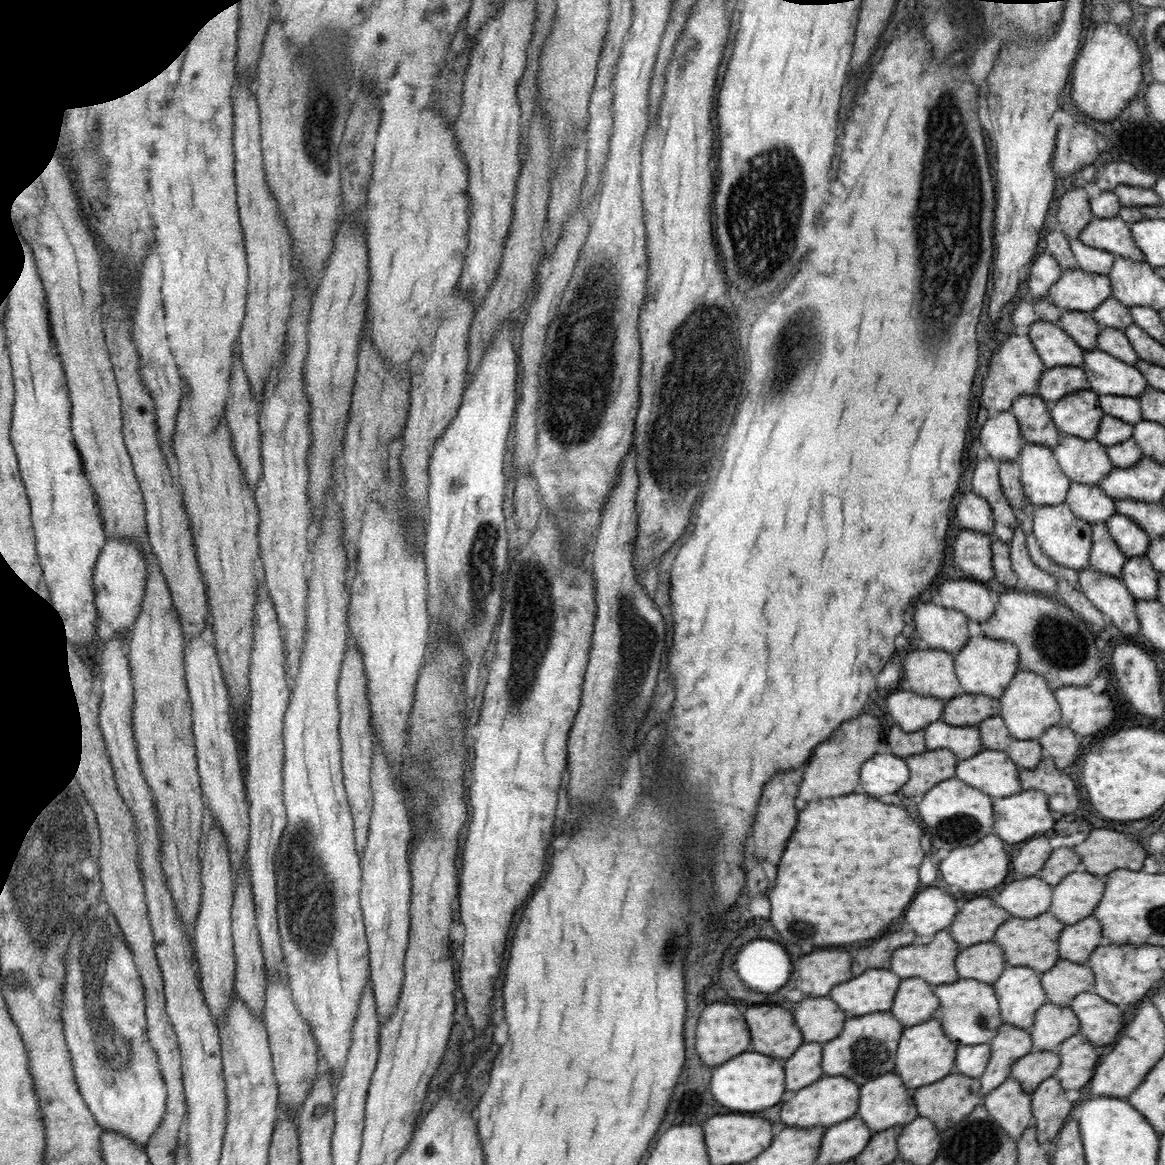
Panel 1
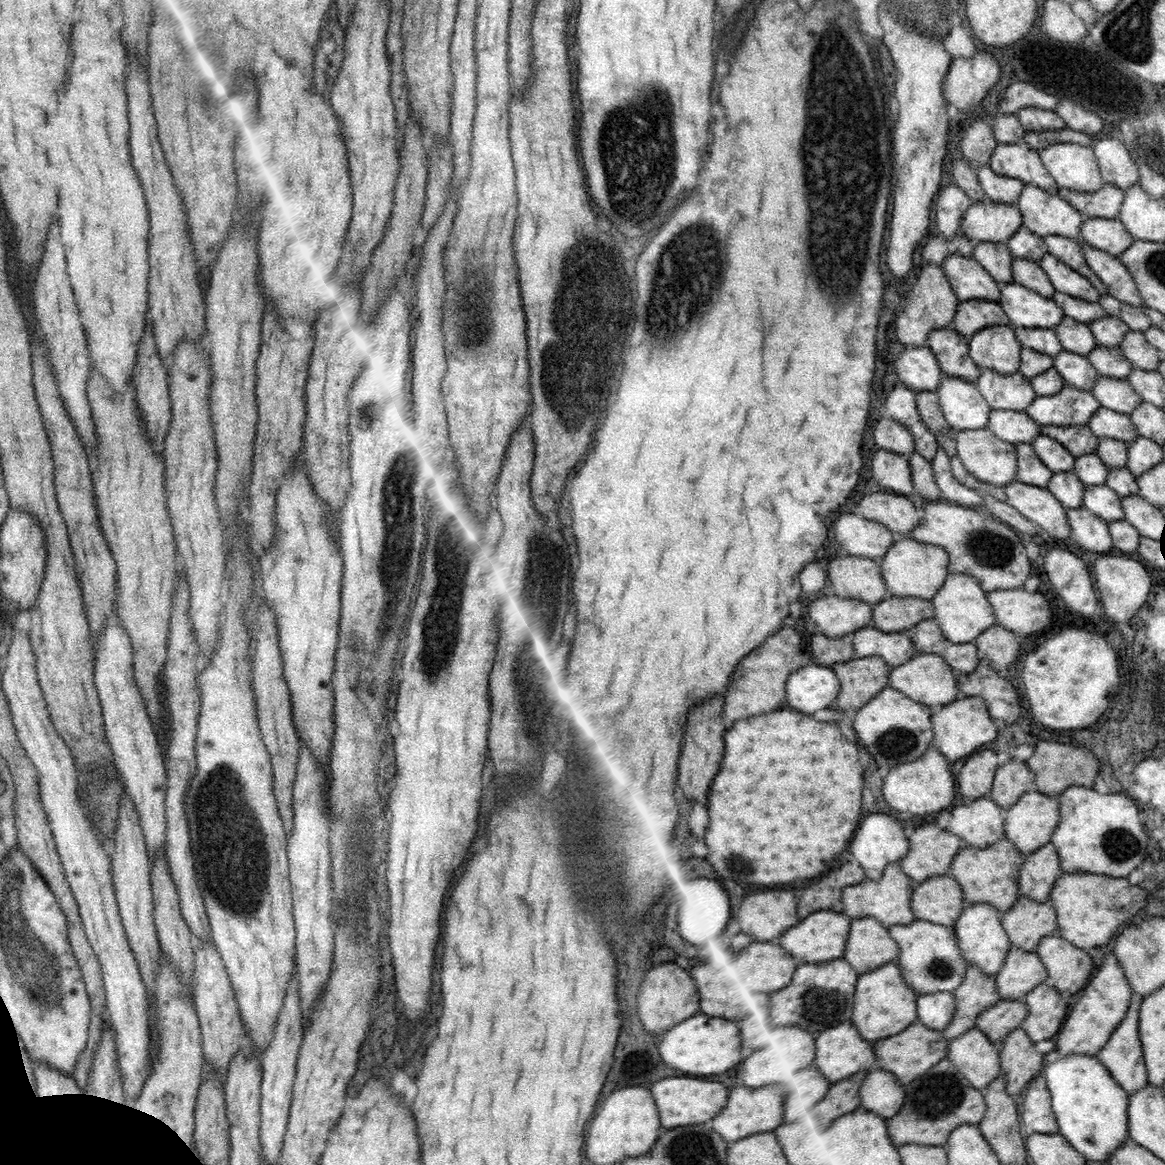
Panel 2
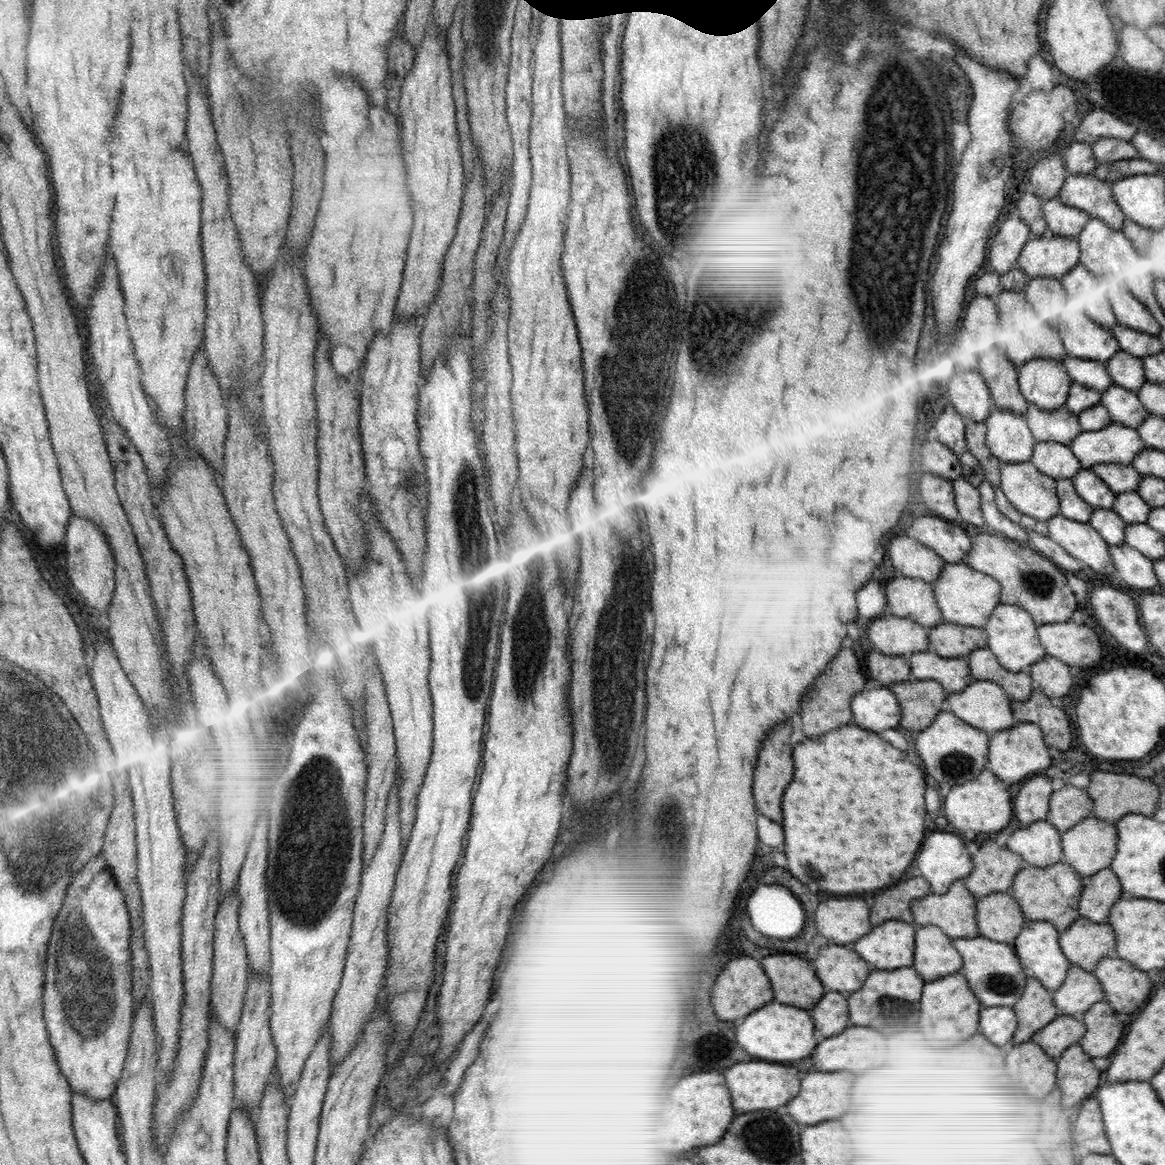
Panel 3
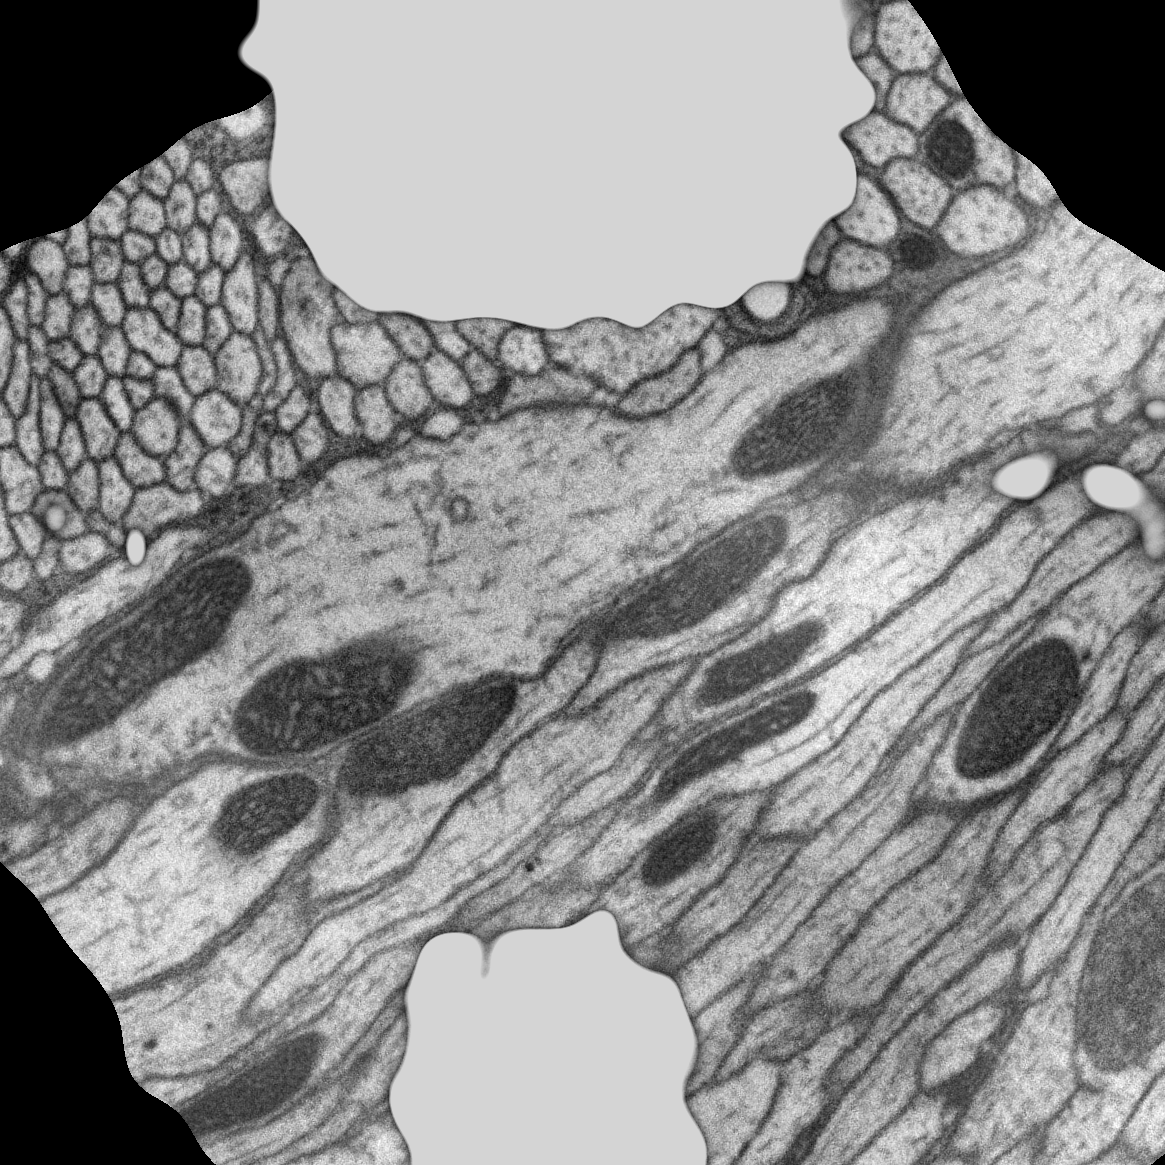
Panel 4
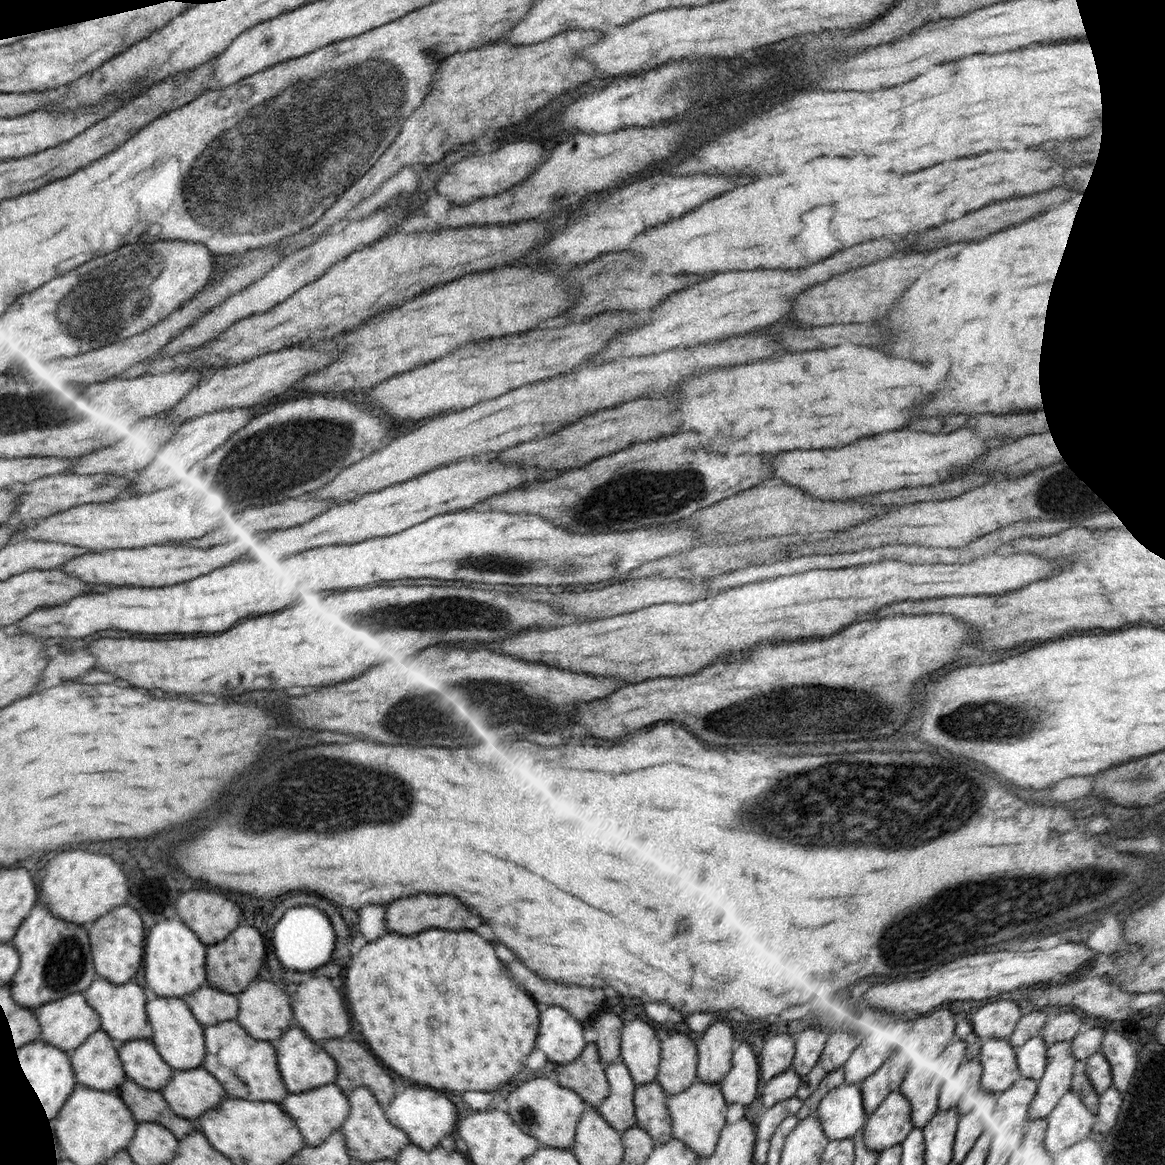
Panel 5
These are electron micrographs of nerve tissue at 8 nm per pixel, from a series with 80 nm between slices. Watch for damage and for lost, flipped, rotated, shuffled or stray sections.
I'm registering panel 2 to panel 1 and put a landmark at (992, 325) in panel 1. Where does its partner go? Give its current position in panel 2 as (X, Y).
(899, 254)

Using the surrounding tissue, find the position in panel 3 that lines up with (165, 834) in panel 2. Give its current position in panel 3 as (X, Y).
(249, 831)

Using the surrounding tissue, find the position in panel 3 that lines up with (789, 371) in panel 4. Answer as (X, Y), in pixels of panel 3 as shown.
(711, 882)

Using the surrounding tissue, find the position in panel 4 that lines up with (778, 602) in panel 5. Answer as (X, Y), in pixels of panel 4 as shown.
(513, 822)

